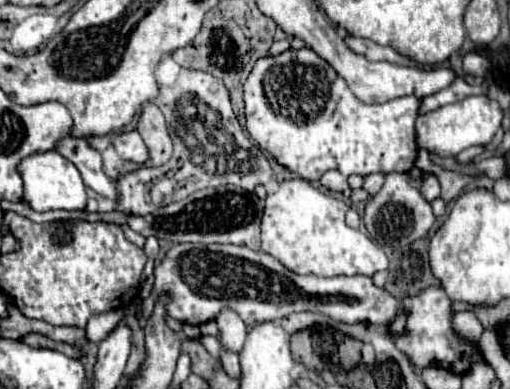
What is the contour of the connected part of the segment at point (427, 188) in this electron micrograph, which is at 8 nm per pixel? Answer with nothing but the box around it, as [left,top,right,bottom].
[421,174,441,202]

